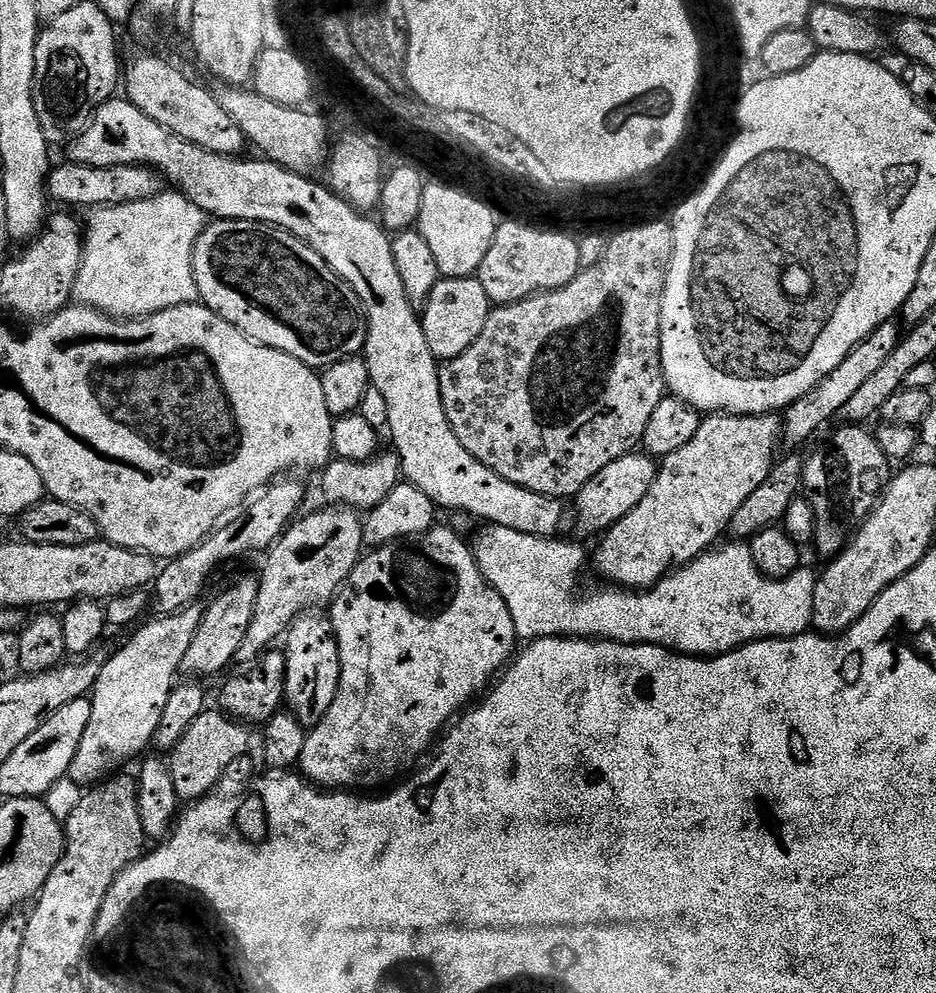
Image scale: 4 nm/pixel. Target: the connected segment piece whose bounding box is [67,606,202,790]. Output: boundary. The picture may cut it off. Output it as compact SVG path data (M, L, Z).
M193 606L183 612L161 615L161 620L149 619L135 629L136 637L121 652L104 660L104 669L90 693L90 726L86 726L86 734L82 734L82 746L78 746L74 762L70 762L67 779L84 790L91 789L115 777L123 764L130 763L144 747L151 745L162 710L166 710L166 698L170 698L175 676L180 672L182 658L186 658L186 650L190 650L190 642L194 642L201 615L201 609Z

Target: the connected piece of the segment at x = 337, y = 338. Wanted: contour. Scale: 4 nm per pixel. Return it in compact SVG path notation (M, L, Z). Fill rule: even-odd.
M216 220L209 223L198 238L198 242L194 246L192 265L194 266L194 278L198 286L198 294L204 307L214 310L214 314L226 318L226 322L230 322L234 327L241 328L246 335L252 340L258 341L259 344L265 344L274 350L282 350L286 354L298 358L298 362L302 362L307 368L315 368L317 370L329 368L343 360L359 357L363 353L364 343L368 334L368 319L358 294L354 294L354 290L350 290L350 286L341 276L334 274L334 270L330 270L328 263L314 249L306 246L306 242L294 238L294 234L290 234L281 228L275 228L269 224L259 224L258 222Z

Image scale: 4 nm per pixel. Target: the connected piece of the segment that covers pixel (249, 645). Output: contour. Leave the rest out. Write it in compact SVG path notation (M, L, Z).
M327 507L321 512L312 512L309 516L301 515L295 522L289 524L279 540L263 557L264 569L258 572L260 585L258 586L258 602L254 602L254 618L250 618L250 630L246 630L246 638L242 638L242 646L236 655L236 660L241 665L247 666L252 661L259 660L275 645L272 643L276 639L279 641L287 633L290 625L305 612L323 609L320 608L323 604L324 607L331 605L340 587L346 582L346 578L352 573L365 551L364 525L361 517L351 508Z

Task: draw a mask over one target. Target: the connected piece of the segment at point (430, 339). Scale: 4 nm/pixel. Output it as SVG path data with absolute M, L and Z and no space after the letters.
M476 276L466 278L441 278L430 294L427 304L423 305L420 324L426 334L426 343L435 354L437 361L443 362L458 358L458 354L470 350L486 326L486 318L492 313L494 305L488 299L482 282Z

